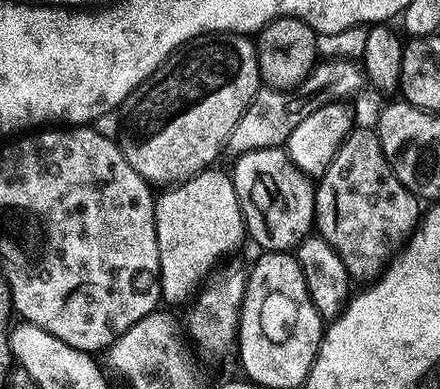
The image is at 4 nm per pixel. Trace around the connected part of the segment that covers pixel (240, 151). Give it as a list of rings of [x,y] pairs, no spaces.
[[[324,59],[309,73],[306,80],[297,85],[294,91],[283,89],[269,89],[261,87],[254,95],[250,107],[242,111],[242,119],[234,123],[234,131],[230,131],[227,152],[233,158],[246,155],[255,149],[275,149],[283,146],[290,139],[290,131],[306,119],[318,107],[328,105],[331,101],[341,101],[348,98],[350,93],[356,93],[360,84],[365,84],[366,78],[359,64],[351,60]]]

